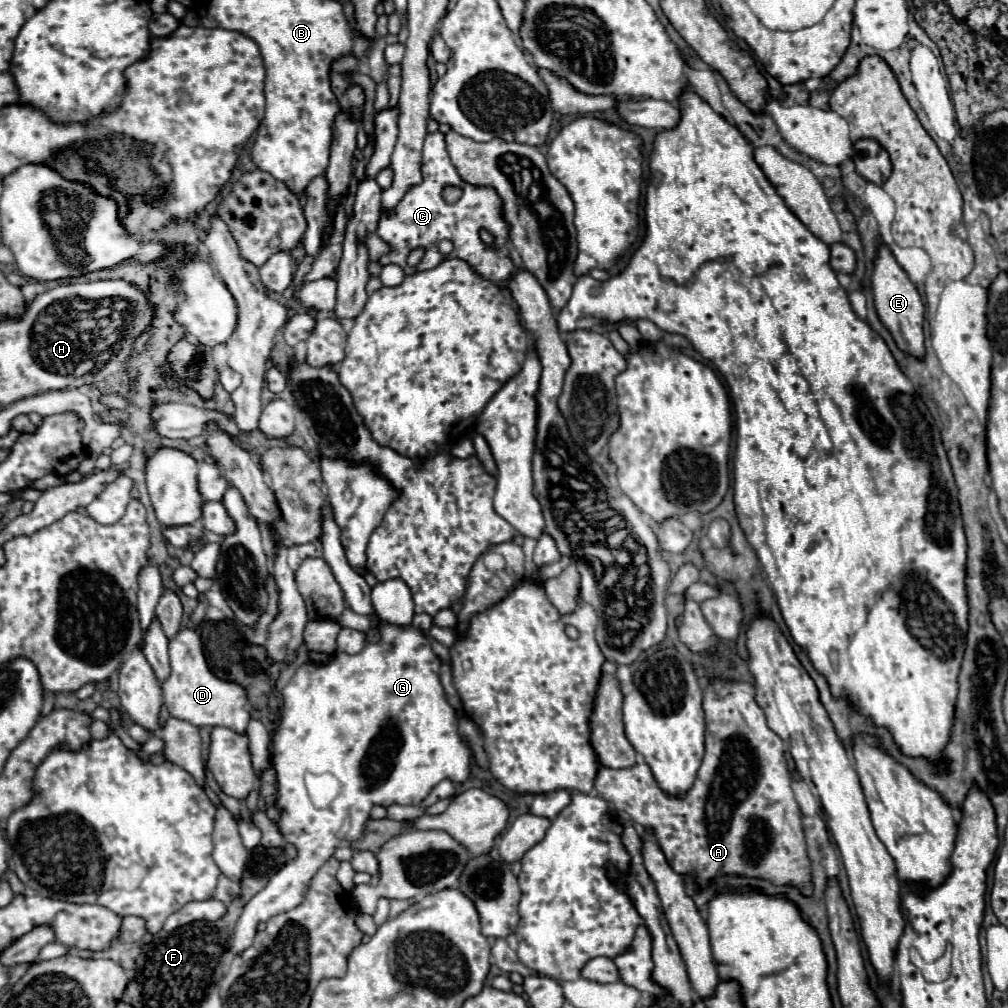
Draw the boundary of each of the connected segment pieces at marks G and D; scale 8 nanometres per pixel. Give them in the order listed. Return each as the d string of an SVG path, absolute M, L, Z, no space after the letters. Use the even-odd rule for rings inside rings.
M382 621L378 629L382 633L382 641L366 645L356 655L336 653L324 665L308 661L298 667L294 677L282 689L282 721L272 735L272 765L278 775L276 807L286 811L278 825L284 839L296 847L298 855L294 861L286 863L246 905L232 937L234 955L252 945L258 923L302 903L306 885L332 857L334 849L344 841L356 841L362 837L364 823L370 819L370 809L374 805L420 805L442 779L448 777L454 783L462 783L470 775L470 747L462 737L458 737L458 719L452 705L446 701L438 675L440 659L432 651L426 635L412 625L392 625L386 621ZM306 773L332 773L340 781L340 795L330 807L318 809L312 805L304 783Z
M180 629L168 645L172 673L162 681L162 699L168 713L176 719L190 721L196 727L204 725L224 725L236 733L244 733L250 721L246 711L246 691L232 681L218 679L206 663L200 635L192 629Z

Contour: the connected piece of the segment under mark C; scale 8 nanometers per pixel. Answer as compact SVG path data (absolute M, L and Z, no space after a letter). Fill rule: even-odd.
M440 131L426 135L420 171L422 171L422 183L410 187L406 191L406 195L402 197L402 201L392 211L382 209L382 213L380 213L376 235L384 243L390 245L390 251L386 255L382 255L378 259L378 263L380 265L396 263L404 269L404 273L416 273L416 271L432 269L446 259L446 255L442 255L438 251L438 243L442 239L448 239L448 241L454 243L454 251L448 255L450 259L456 257L456 259L466 261L474 269L474 273L478 273L480 277L484 277L492 283L498 283L500 289L504 293L508 293L506 283L516 273L516 265L510 257L510 239L508 239L510 225L502 215L502 199L498 197L498 193L492 187L470 185L458 175L456 167L452 165L450 157L448 157L444 133L440 133ZM446 185L462 187L464 195L460 197L460 201L450 205L442 199L442 189ZM482 229L488 231L494 237L494 241L490 245L486 245L480 239ZM414 249L424 249L424 257L422 257L418 267L408 267L406 259L408 259L410 251L414 251Z

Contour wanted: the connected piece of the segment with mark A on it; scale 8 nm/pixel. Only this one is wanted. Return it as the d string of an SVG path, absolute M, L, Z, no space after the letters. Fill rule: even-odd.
M714 679L714 681L710 681L708 685L706 685L706 691L704 691L704 713L706 713L706 755L704 755L704 759L702 759L702 765L700 765L700 769L698 769L698 777L696 777L696 781L694 781L694 785L692 785L692 789L686 793L686 797L684 799L678 799L678 797L670 797L670 795L666 795L660 787L658 787L658 783L656 783L656 779L654 779L654 775L652 775L652 771L650 771L650 767L640 759L634 767L628 767L628 769L610 769L610 767L602 767L600 771L598 771L598 777L596 777L596 791L600 793L600 797L604 797L616 811L618 809L622 809L622 811L626 811L638 825L644 825L644 827L652 827L652 831L654 831L654 835L656 835L656 839L658 839L658 843L660 843L660 847L662 847L662 851L664 851L664 855L666 855L666 859L668 859L668 863L672 865L672 869L676 871L676 873L680 873L680 875L696 875L696 883L698 885L706 885L708 883L708 879L712 879L716 873L718 875L722 875L722 873L738 873L738 875L746 875L746 877L760 877L760 879L768 879L768 881L772 881L774 885L784 885L784 883L790 883L790 885L796 885L804 895L810 895L812 893L812 889L810 889L810 859L806 857L806 841L804 841L804 837L802 837L802 813L800 813L800 807L798 807L798 803L796 803L796 799L794 799L794 793L792 793L792 787L790 787L790 781L792 781L792 777L790 777L790 771L788 771L788 767L786 767L786 757L784 757L784 745L782 745L782 739L766 725L766 717L764 717L764 711L758 707L758 703L754 701L754 687L750 685L750 683L742 683L742 681L722 681L722 679Z

